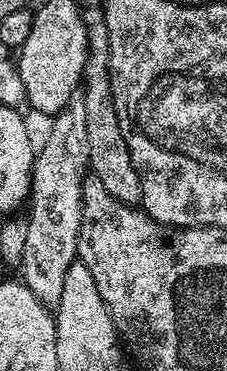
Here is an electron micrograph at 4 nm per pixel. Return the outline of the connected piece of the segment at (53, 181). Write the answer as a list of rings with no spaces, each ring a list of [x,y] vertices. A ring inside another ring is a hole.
[[[71,99],[64,110],[53,116],[50,136],[46,144],[37,148],[34,156],[34,171],[30,174],[30,197],[28,203],[28,237],[24,246],[23,259],[20,266],[21,282],[32,289],[34,296],[44,306],[57,308],[60,296],[64,293],[64,277],[68,277],[68,269],[75,263],[78,254],[78,234],[82,220],[82,180],[88,167],[88,125],[84,117],[82,99]]]

